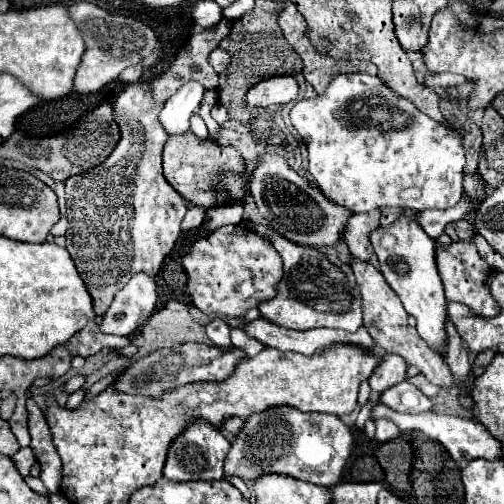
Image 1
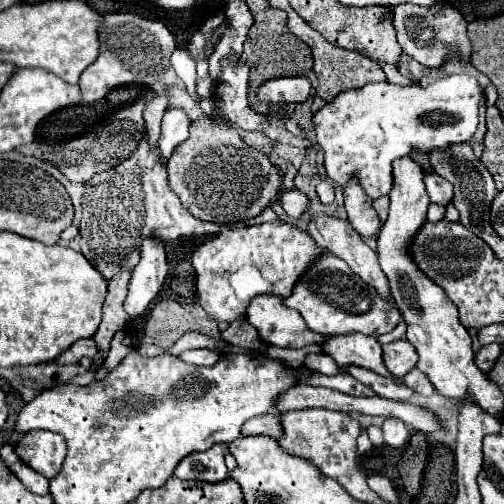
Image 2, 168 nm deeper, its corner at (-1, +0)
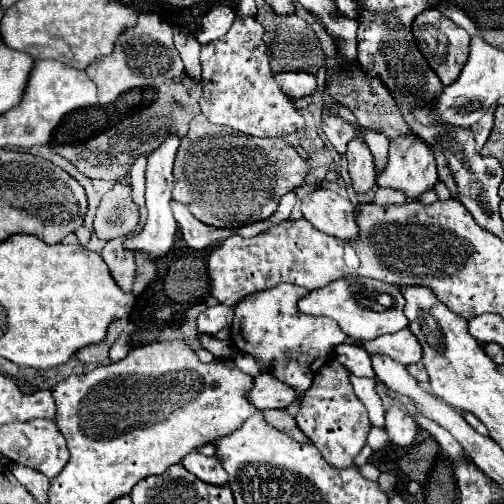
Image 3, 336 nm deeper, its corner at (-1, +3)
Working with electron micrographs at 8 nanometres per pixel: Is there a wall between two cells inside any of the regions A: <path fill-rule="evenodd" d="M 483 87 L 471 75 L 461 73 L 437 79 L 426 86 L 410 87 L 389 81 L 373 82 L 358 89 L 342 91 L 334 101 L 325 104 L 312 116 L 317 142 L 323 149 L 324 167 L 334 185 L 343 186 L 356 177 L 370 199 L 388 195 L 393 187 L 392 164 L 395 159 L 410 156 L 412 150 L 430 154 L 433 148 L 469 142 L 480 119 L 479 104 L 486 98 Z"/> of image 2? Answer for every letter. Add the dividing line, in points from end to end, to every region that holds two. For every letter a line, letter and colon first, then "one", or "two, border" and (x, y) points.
A: one

